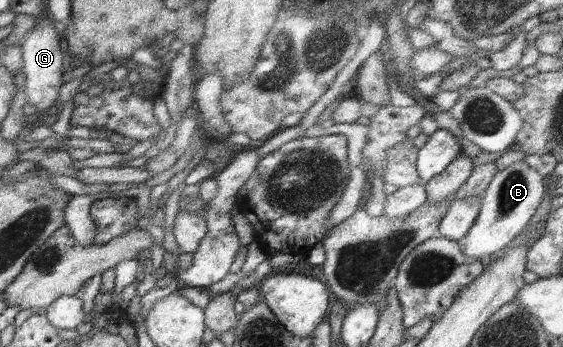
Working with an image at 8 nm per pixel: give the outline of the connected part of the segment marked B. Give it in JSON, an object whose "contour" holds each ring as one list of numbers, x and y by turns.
{"contour":[[524,160,497,171,481,197,480,209,472,229,459,241,463,254,481,262,484,256,505,249,514,237,526,232,545,191,543,175]]}

